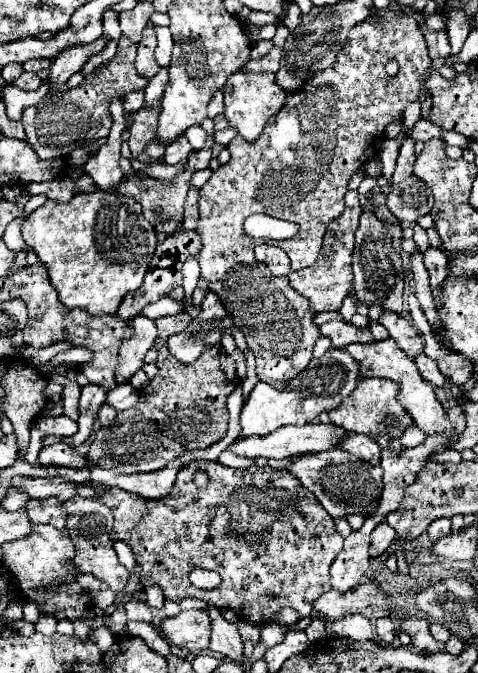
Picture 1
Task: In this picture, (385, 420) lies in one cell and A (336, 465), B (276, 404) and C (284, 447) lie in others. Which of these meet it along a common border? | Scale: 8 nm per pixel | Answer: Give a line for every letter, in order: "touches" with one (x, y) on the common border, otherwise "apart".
A: apart
B: touches (346, 396)
C: touches (340, 426)

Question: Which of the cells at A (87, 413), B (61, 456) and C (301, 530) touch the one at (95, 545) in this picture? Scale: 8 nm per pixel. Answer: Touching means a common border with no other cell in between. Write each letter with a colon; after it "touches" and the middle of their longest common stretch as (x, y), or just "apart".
A: apart
B: apart
C: touches (112, 517)

